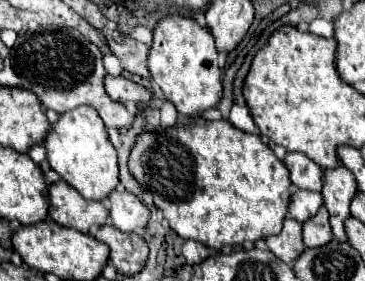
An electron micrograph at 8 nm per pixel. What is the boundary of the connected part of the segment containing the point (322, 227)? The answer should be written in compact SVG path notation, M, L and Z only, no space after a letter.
M322 207L310 221L302 223L302 241L306 247L326 245L332 239L332 229L328 223L326 207Z

